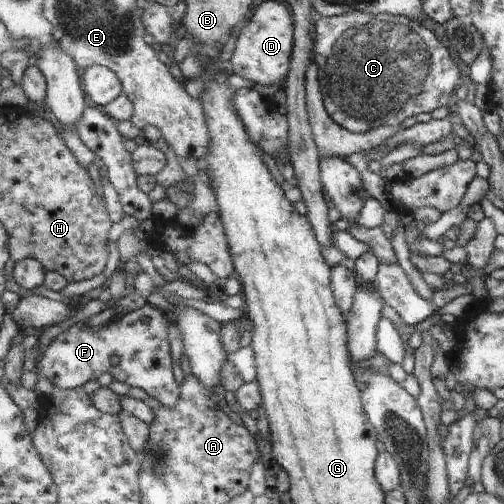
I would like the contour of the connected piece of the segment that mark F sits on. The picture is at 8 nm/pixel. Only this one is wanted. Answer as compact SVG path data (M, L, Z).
M145 304L107 324L89 326L89 320L77 322L60 333L47 346L34 346L34 362L37 370L61 390L84 388L103 374L110 374L113 380L145 390L161 405L177 406L181 386L173 374L173 358L169 344L170 316L156 306Z

